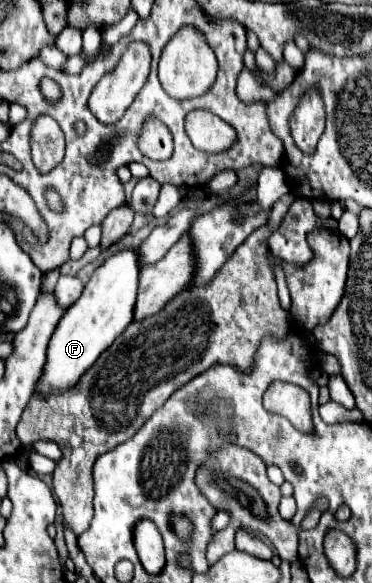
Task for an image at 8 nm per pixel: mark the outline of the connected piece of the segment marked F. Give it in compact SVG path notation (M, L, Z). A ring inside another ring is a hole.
M125 249L109 259L91 275L79 301L75 301L59 321L47 349L47 363L35 385L37 393L59 393L71 389L77 379L97 361L97 357L125 331L133 321L139 285L139 251Z

